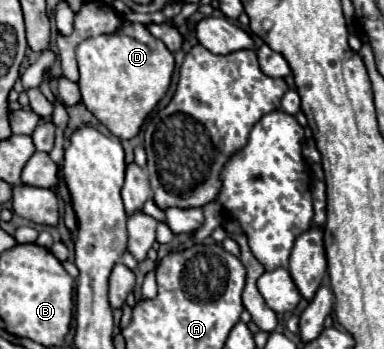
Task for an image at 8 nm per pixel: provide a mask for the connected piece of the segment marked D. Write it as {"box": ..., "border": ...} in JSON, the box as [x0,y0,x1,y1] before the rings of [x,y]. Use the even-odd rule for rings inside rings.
{"box":[77,21,175,138],"border":[[[125,21],[119,32],[101,34],[89,38],[77,46],[77,62],[79,62],[79,88],[83,96],[85,108],[105,124],[117,138],[135,138],[149,116],[149,112],[159,104],[159,100],[167,94],[173,72],[175,72],[175,58],[163,46],[161,40],[153,38],[147,28],[141,23]]]}

